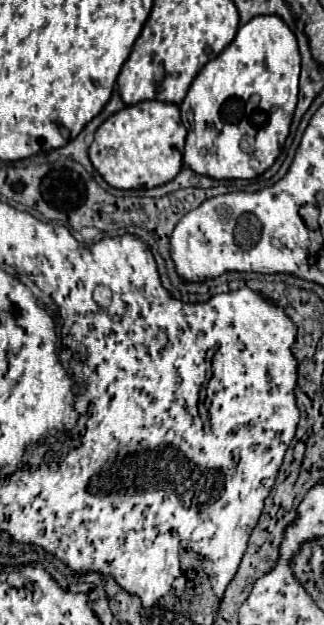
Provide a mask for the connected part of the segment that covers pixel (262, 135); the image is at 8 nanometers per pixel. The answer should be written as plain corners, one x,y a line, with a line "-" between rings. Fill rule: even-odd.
253,17
241,25
235,39
197,73
181,103
183,115
189,117
185,165
213,179
253,179
267,171
289,135
299,71
297,37
281,17
-
243,139
247,139
247,149
-
253,159
259,161
257,167
251,165

